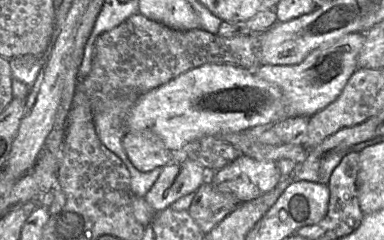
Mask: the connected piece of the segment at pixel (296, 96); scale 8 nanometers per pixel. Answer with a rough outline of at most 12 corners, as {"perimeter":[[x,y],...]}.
{"perimeter":[[365,33],[313,50],[298,64],[261,65],[292,117],[310,117],[358,69]]}

